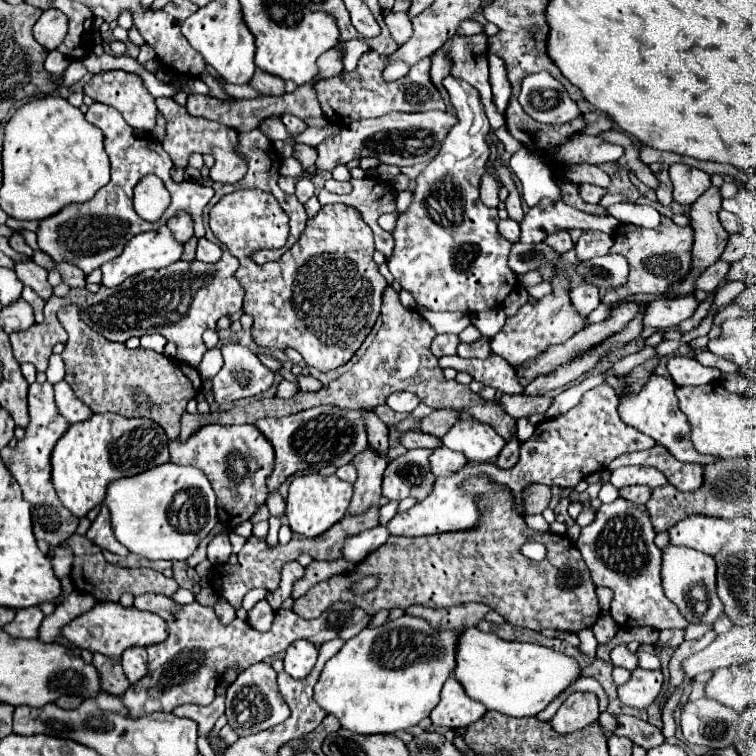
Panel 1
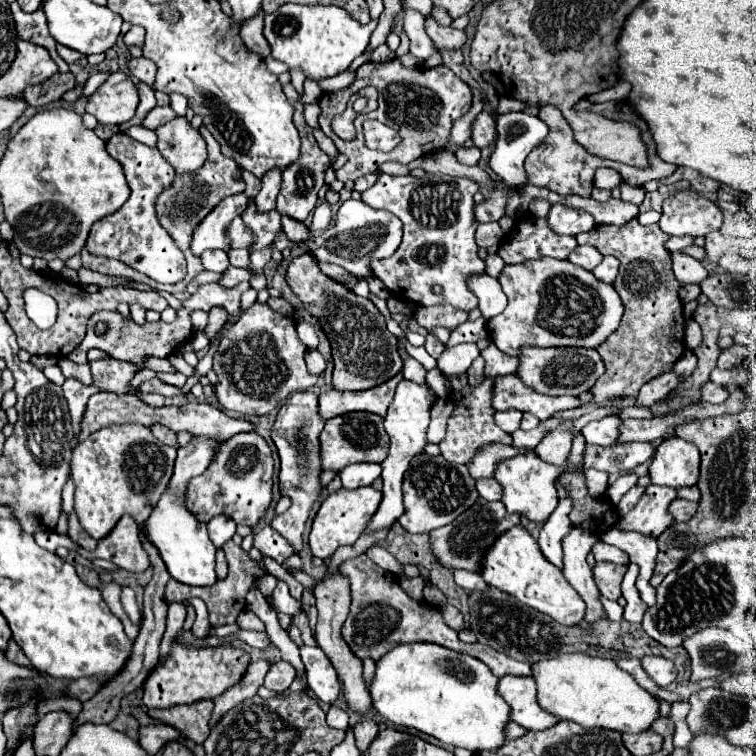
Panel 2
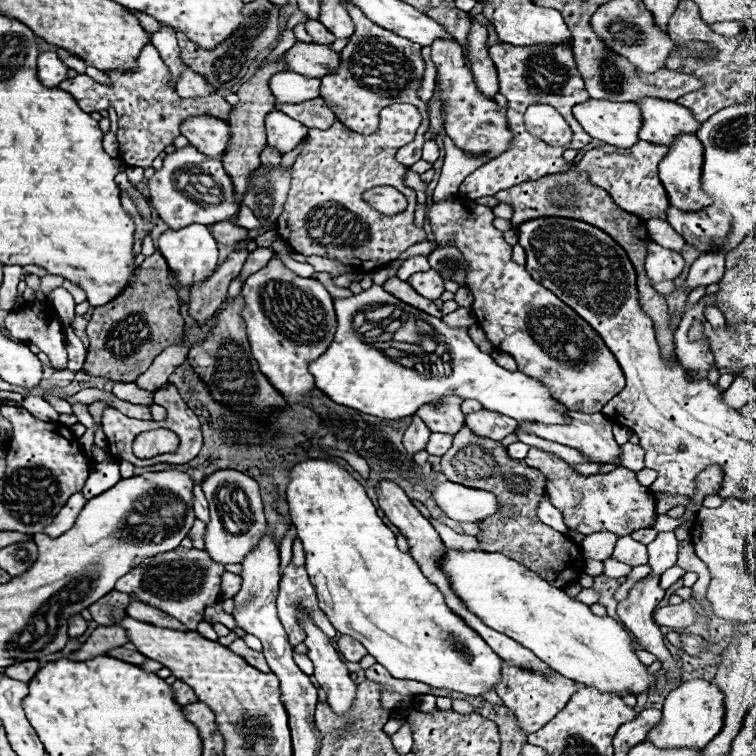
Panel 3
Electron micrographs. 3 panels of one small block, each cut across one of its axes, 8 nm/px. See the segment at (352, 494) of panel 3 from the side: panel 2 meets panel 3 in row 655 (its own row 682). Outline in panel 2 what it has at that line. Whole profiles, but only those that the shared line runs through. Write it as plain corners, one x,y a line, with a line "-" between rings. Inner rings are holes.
406,642
398,644
390,652
386,652
380,660
376,660
374,678
370,682
372,706
378,714
402,728
414,728
428,736
438,738
450,746
462,746
470,752
478,750
498,750
504,744
504,726
510,722
508,712
510,708
496,692
496,676
490,672
486,664
476,660
474,656
444,648
440,644
426,644
426,642

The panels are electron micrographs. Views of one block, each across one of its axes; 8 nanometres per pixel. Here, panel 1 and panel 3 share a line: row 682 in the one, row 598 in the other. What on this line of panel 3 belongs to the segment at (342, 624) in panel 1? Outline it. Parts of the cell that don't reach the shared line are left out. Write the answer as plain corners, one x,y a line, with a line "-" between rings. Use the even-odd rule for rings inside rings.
170,550
142,560
142,564
122,576
114,588
118,588
118,592
126,592
128,596
138,596
144,604
150,604
180,620
188,630
196,630
196,626
204,620
204,608
216,604
220,598
222,574
224,566
210,560
204,550

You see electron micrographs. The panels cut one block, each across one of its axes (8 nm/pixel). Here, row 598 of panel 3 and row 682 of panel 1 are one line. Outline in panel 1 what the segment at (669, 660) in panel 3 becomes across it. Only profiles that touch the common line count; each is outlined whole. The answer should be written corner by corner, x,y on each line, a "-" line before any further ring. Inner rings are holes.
634,668
634,672
630,672
630,680
618,686
618,698
626,706
634,706
634,708
648,708
658,698
660,692
662,692
660,670

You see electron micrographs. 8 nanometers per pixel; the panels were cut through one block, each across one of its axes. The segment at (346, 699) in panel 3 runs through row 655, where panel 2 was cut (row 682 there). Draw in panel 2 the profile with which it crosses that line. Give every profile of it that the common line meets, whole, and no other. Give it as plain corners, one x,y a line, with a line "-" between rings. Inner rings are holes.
302,646
300,648
302,662
306,666
306,680
310,690
322,702
334,702
340,696
340,680
336,676
334,666
326,658
326,654
318,646

